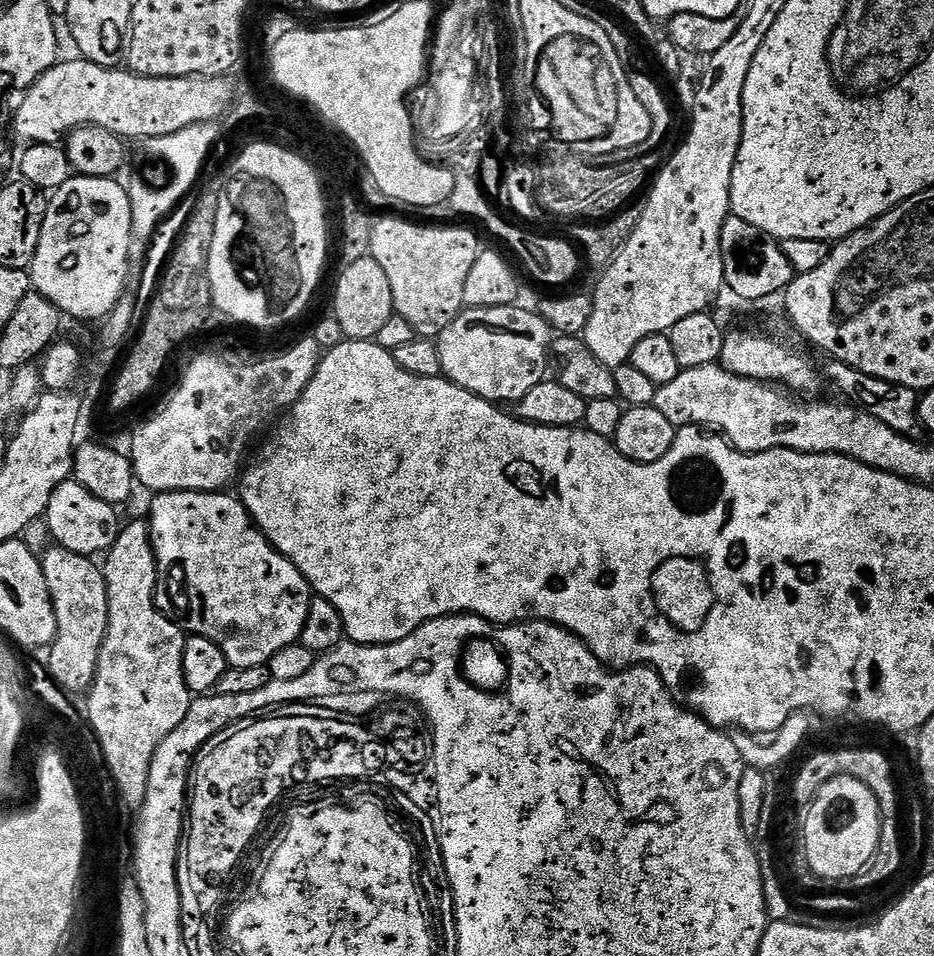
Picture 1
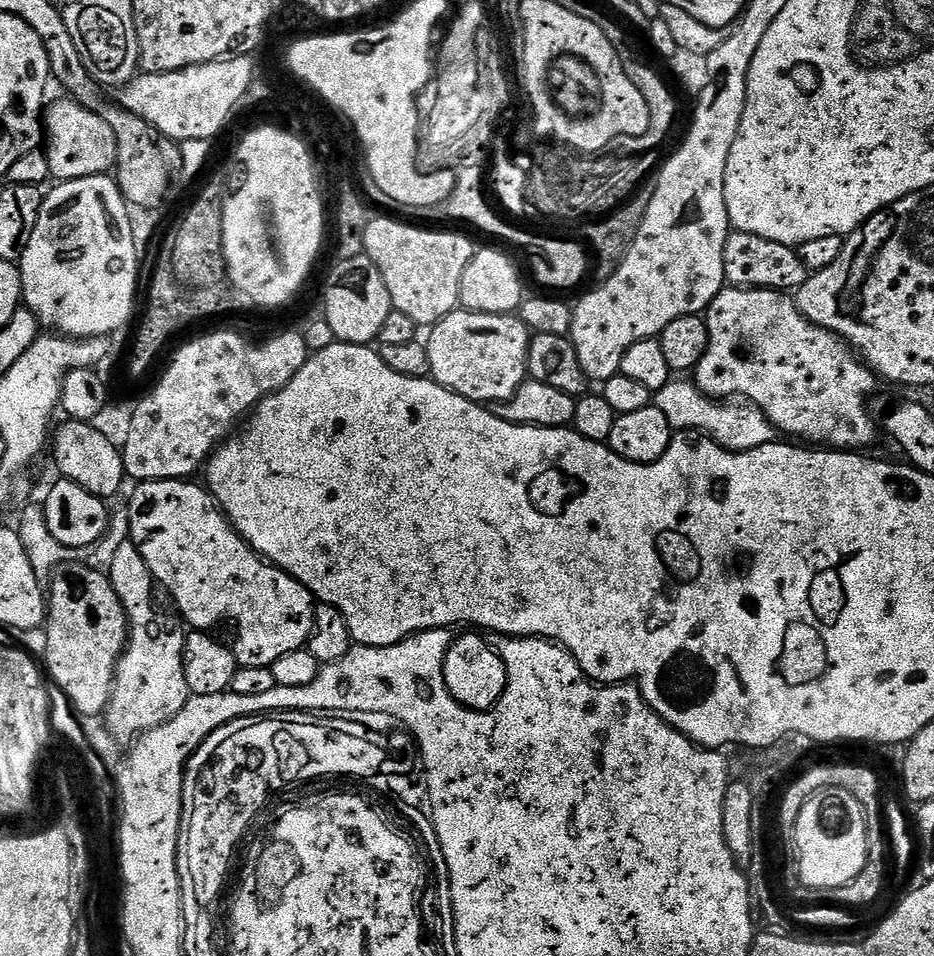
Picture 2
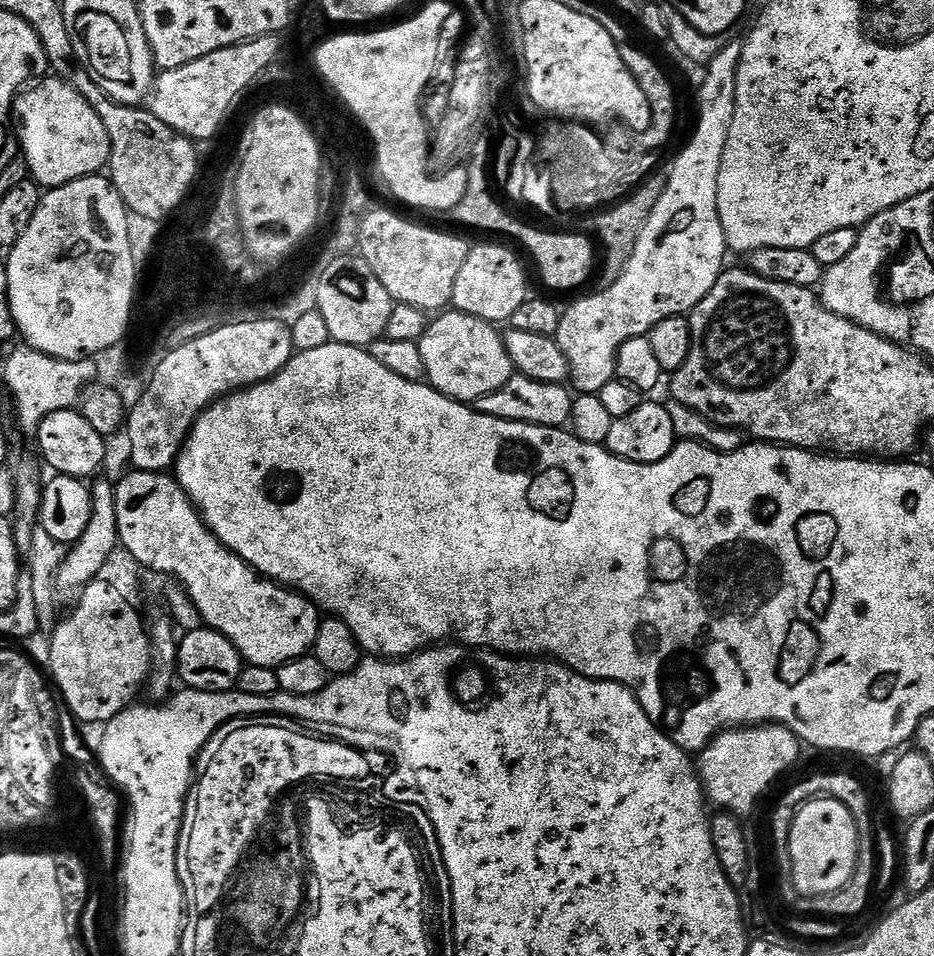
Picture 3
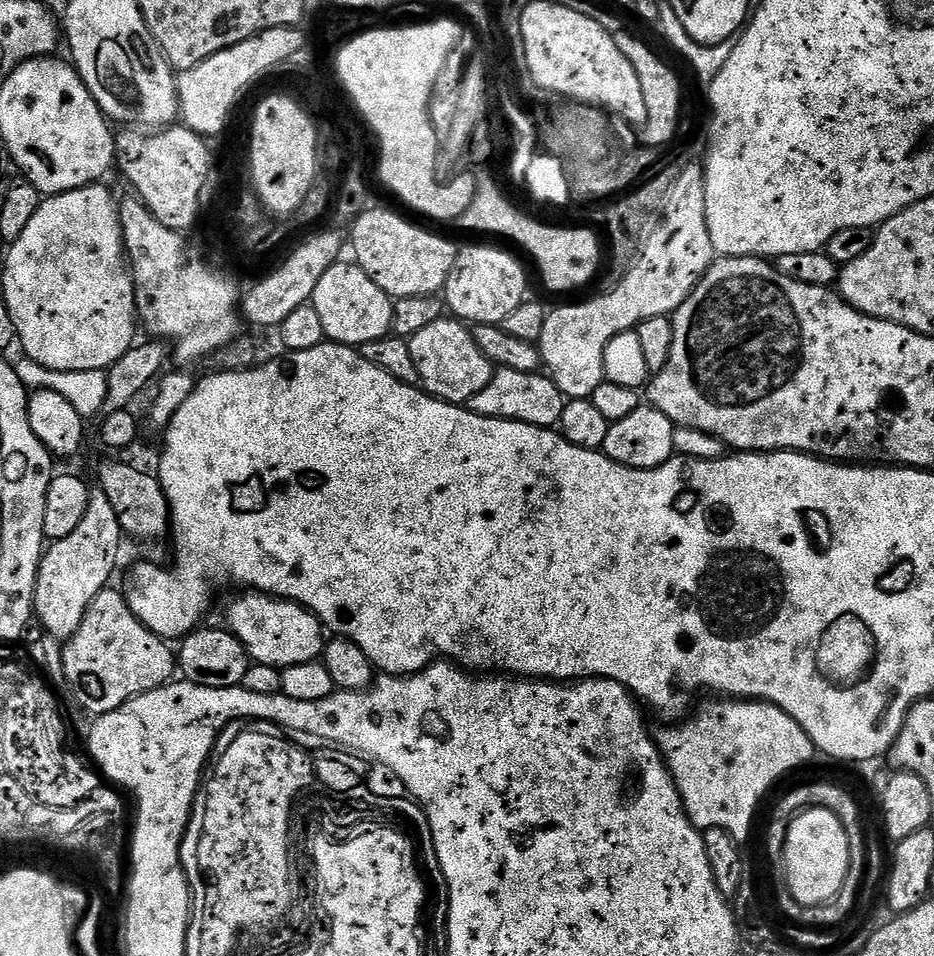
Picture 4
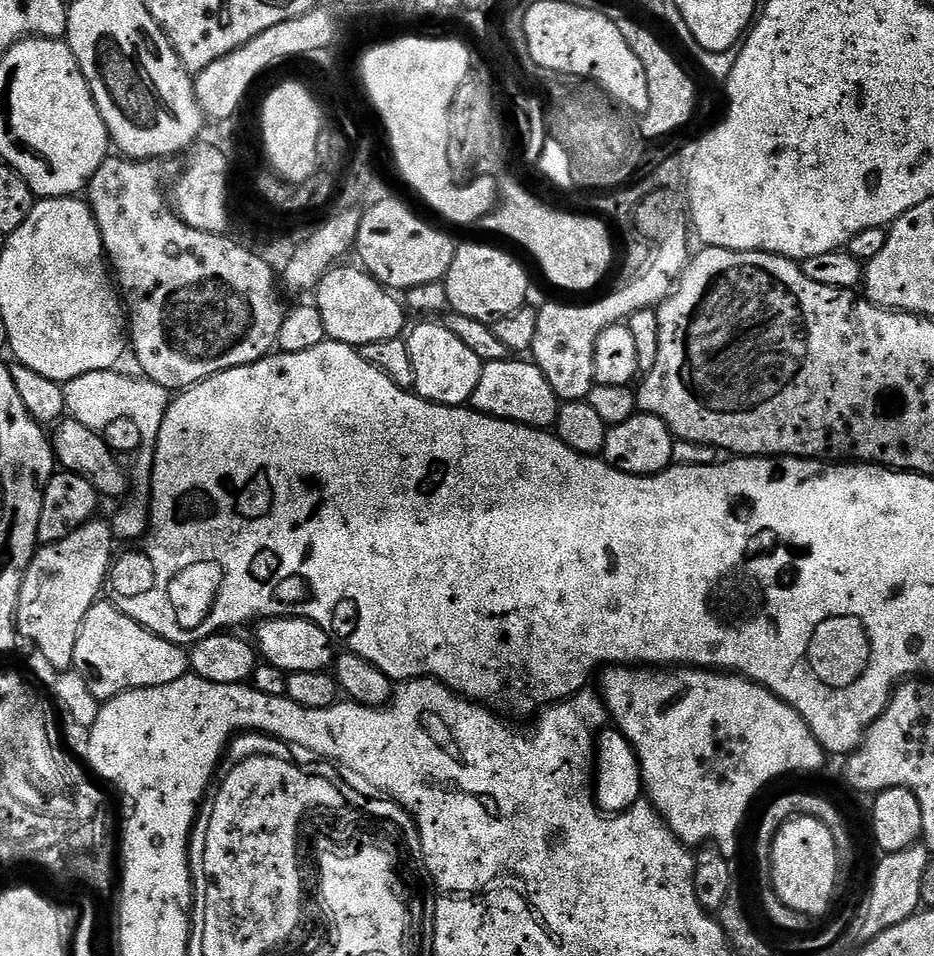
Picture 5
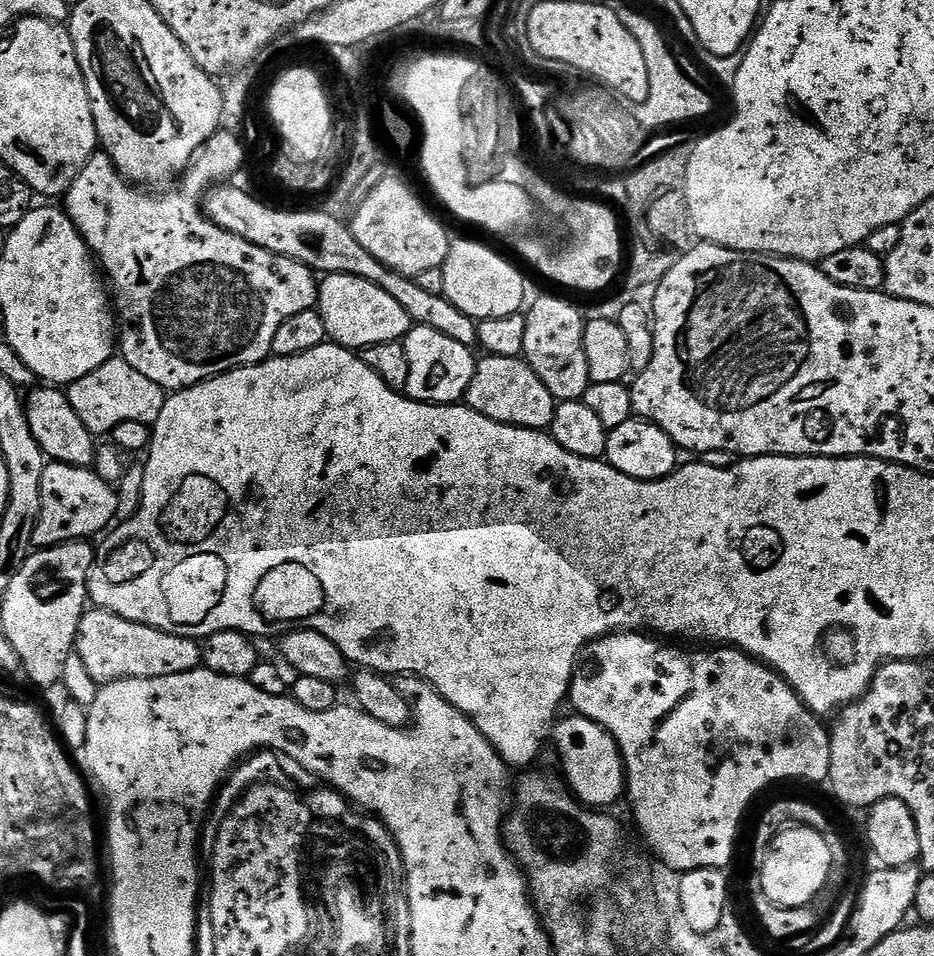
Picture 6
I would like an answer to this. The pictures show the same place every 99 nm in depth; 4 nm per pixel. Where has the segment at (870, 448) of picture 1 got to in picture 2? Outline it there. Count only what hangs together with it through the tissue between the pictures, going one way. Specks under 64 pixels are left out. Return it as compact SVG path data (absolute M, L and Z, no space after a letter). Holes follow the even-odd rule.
M688 378L669 380L662 390L654 393L654 406L666 414L666 422L670 422L674 430L706 435L728 452L749 452L763 444L773 443L778 436L775 425L768 421L761 408L747 402L725 402L706 396Z

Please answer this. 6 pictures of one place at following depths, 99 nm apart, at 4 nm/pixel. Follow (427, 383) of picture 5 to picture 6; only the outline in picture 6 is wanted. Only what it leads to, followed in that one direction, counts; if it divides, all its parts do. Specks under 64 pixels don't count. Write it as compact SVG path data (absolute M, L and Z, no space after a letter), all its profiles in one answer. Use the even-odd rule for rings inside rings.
M414 326L402 341L406 362L410 362L410 378L406 378L406 395L423 404L458 404L467 397L470 378L474 378L477 357L473 349L430 330Z

